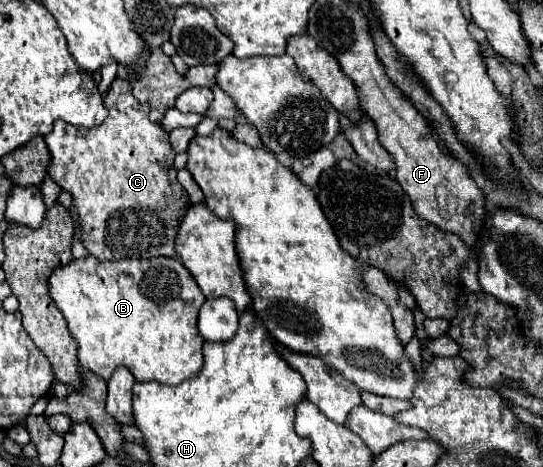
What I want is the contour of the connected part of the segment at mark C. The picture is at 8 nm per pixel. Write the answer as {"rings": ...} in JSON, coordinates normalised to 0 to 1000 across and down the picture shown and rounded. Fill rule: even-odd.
{"rings":[[[214,165],[199,191],[199,251],[184,272],[147,276],[122,259],[99,259],[99,281],[81,293],[92,323],[88,375],[134,424],[151,525],[184,559],[214,559],[236,550],[324,550],[320,512],[328,482],[343,460],[350,435],[335,396],[324,388],[320,323],[309,285],[273,255],[273,225],[258,221],[239,191],[239,173]]]}

